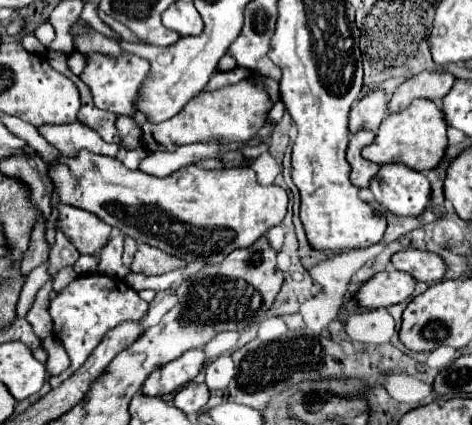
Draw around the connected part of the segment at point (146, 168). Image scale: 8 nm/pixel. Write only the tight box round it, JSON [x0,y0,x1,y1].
[140,141,222,175]

